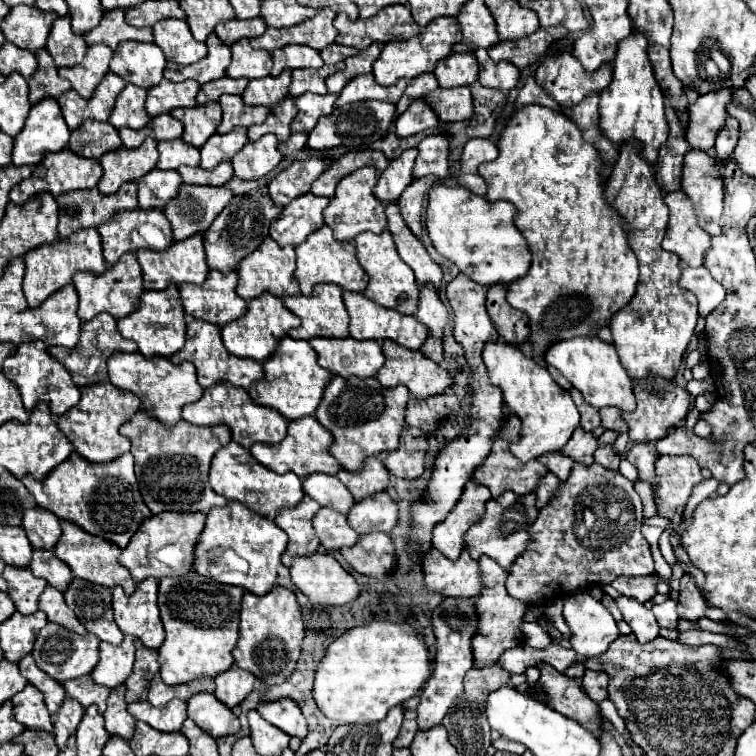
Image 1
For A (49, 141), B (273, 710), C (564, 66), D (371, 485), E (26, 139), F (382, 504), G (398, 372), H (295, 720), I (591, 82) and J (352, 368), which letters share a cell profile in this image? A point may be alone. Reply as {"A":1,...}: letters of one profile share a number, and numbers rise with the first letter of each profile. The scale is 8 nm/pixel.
{"A":1,"B":2,"C":3,"D":4,"E":1,"F":5,"G":6,"H":2,"I":3,"J":7}

